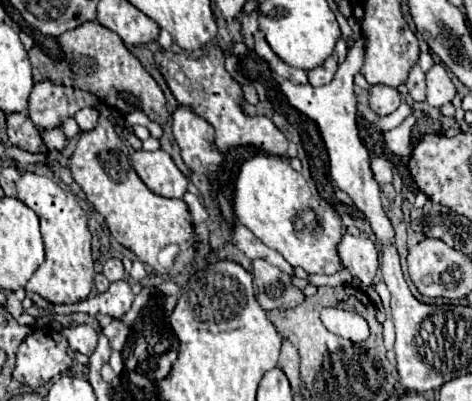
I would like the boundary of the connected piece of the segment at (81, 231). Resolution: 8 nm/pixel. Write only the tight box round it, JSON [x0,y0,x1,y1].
[16,172,94,304]

